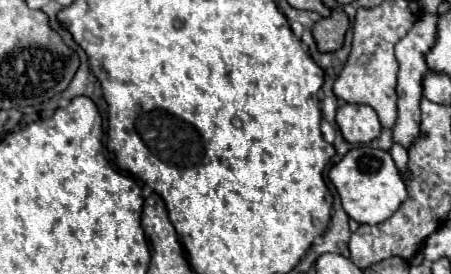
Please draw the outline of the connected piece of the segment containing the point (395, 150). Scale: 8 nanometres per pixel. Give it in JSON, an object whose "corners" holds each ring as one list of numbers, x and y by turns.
{"corners":[[394,142,392,148,390,148,390,156,392,156,392,160,398,164,400,172,404,172,404,170,406,170,406,164,408,164,408,152,406,152,406,148]]}

